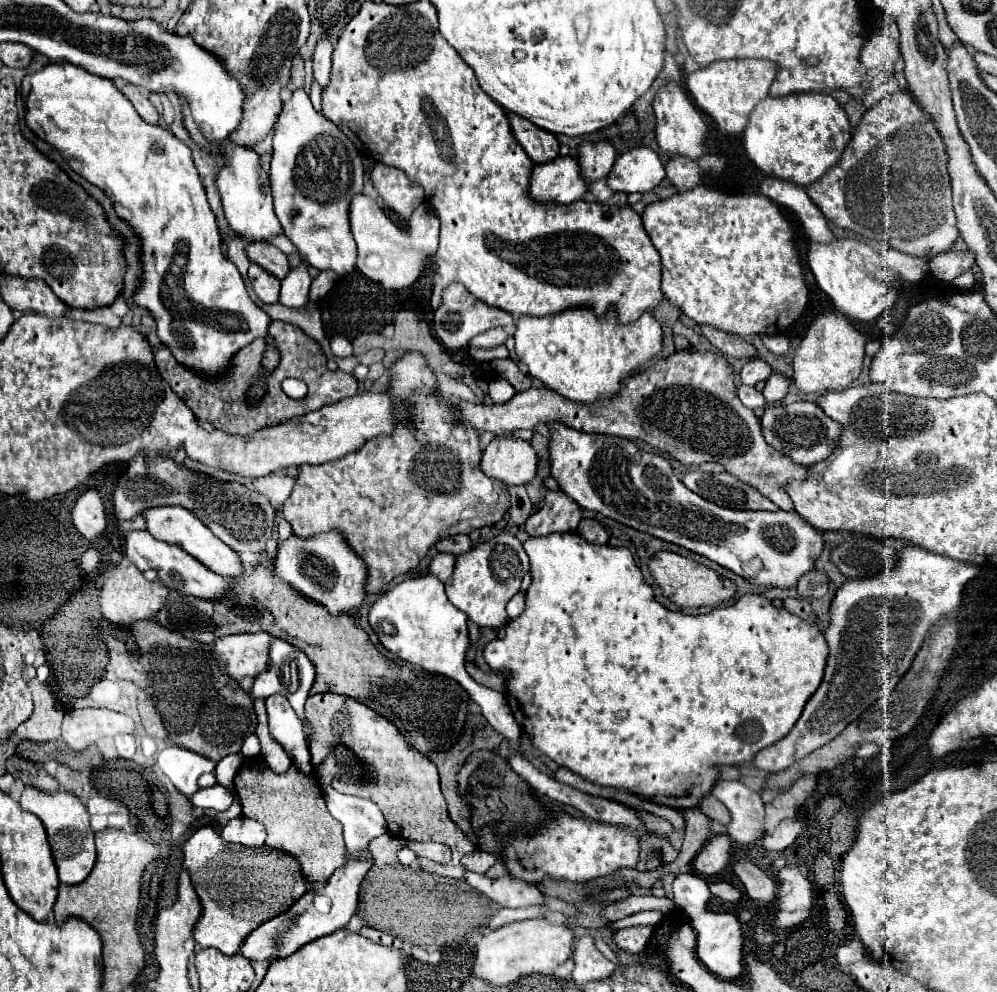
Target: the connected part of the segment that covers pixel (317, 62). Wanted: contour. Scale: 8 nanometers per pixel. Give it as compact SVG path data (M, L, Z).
M323 37L323 39L317 43L315 55L313 55L313 73L315 73L315 81L321 85L321 89L325 89L325 87L329 85L331 53L333 53L333 45L331 45L329 37Z

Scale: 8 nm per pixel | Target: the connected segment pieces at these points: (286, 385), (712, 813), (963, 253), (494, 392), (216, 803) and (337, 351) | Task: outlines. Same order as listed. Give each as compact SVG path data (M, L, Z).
M285 379L283 381L283 391L293 399L301 399L307 393L307 385L301 379Z
M707 795L707 797L703 799L703 803L699 805L699 809L701 809L709 819L715 819L715 821L719 821L719 823L723 823L723 825L727 825L729 819L731 819L727 807L725 807L719 799L715 799L713 795Z
M951 249L947 253L941 253L933 259L929 259L929 267L931 273L941 279L941 281L953 281L955 277L959 277L961 273L969 271L975 263L975 255L969 249Z
M497 377L495 381L489 383L489 395L493 399L493 403L505 403L515 395L515 389L511 387L511 383L503 377Z
M219 781L207 789L199 789L193 795L193 805L201 809L217 809L217 811L227 811L233 803L233 791L223 787Z
M333 337L331 351L335 357L349 357L349 355L353 355L353 345L345 337Z

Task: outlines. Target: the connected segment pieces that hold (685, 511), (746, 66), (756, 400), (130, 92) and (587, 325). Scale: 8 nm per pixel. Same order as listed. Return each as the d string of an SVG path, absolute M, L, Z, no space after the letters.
M561 423L549 425L551 429L551 475L557 479L559 489L573 497L583 509L597 511L605 517L611 517L627 527L649 533L663 541L685 547L693 553L699 553L721 567L731 569L733 573L745 577L755 585L773 585L773 587L795 587L799 577L813 569L817 557L823 551L823 533L813 529L805 519L795 511L733 511L719 505L713 505L687 489L677 475L673 473L669 461L657 453L643 453L635 443L611 437L611 435L589 435L563 427Z
M719 59L707 67L687 75L687 89L697 107L705 111L717 125L719 135L743 133L753 107L769 95L769 87L777 75L777 65L763 59Z
M739 385L737 387L737 395L741 399L741 403L749 409L757 409L757 407L763 407L765 405L765 399L763 395L755 389L755 387L749 387L749 385Z
M125 85L123 87L123 95L133 103L133 107L137 109L137 113L147 121L157 125L159 113L155 111L155 107L151 105L151 101L147 99L147 93L143 89L137 89L137 85Z
M571 309L547 317L521 315L515 331L515 351L527 367L527 373L565 399L579 403L617 397L623 379L653 359L661 349L661 325L649 313L629 325L619 325L611 313L599 319L589 309Z

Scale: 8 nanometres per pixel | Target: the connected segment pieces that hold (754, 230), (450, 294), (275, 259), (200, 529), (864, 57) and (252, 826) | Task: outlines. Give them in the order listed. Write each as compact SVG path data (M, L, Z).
M697 185L691 191L681 191L669 199L647 205L641 217L655 249L661 253L661 287L665 299L677 305L695 323L711 325L741 337L779 335L805 311L807 287L793 247L793 229L779 213L777 205L765 195L727 195Z
M451 283L449 287L445 287L441 307L435 311L433 331L447 349L461 349L461 347L467 347L475 335L485 333L493 327L507 327L511 323L513 323L513 317L507 311L489 307L487 303L481 303L479 299L475 299L461 283Z
M249 243L245 253L251 263L261 265L267 273L275 275L277 279L283 279L289 273L287 257L271 243Z
M153 507L153 509L143 511L143 515L147 519L147 529L155 539L181 547L183 551L193 555L199 563L203 563L207 569L211 569L213 573L219 573L229 579L235 579L245 573L241 557L229 545L225 545L221 539L217 539L209 531L209 527L205 527L191 511L187 511L183 507Z
M885 33L871 35L859 51L859 61L867 69L883 67L885 63L895 63L897 57L899 57L899 45L895 41L891 41Z
M237 817L223 825L221 837L227 843L239 843L245 847L265 847L265 827L245 817Z

